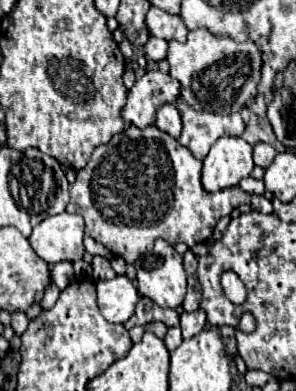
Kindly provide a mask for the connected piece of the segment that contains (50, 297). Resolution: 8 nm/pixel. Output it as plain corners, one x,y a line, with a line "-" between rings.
50,283
50,285
48,285
48,289
46,289
46,293
44,293
44,299
42,299
42,303
40,303
42,311
50,309
50,307
52,307
52,305
58,301
58,295
60,295
58,287
56,287
54,283

